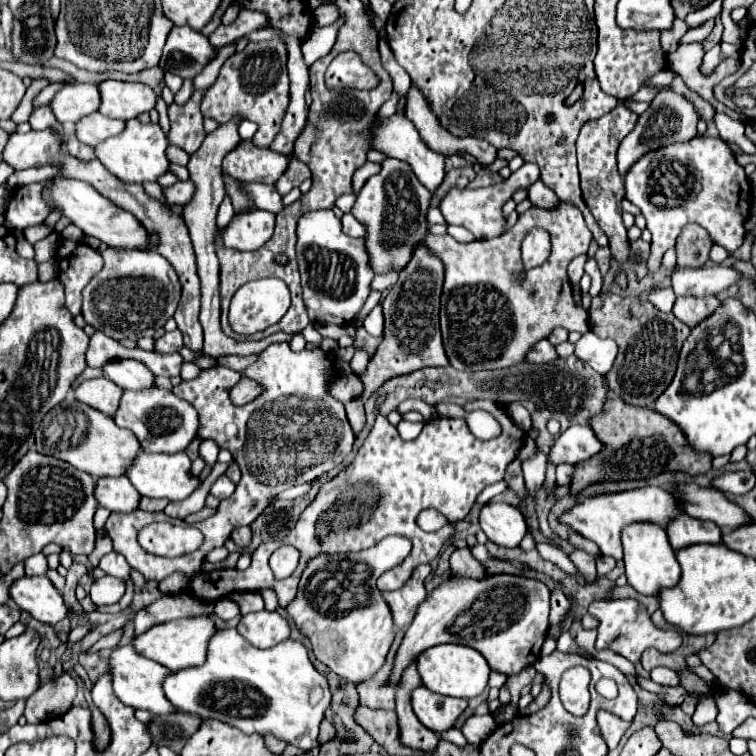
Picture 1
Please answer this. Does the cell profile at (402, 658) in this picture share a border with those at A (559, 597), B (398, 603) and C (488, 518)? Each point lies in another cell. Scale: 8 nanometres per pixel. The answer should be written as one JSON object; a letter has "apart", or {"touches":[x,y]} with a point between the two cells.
{"A":{"touches":[549,608]},"B":{"touches":[415,613]},"C":"apart"}

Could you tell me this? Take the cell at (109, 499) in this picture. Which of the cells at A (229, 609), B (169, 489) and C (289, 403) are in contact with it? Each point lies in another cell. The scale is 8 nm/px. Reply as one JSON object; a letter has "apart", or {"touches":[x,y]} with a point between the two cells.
{"A":"apart","B":{"touches":[133,486]},"C":{"touches":[125,512]}}

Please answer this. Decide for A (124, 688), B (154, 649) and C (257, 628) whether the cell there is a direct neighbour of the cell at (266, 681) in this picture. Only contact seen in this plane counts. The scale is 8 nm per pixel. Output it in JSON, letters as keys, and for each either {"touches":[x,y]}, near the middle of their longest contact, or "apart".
{"A":{"touches":[164,693]},"B":{"touches":[205,656]},"C":{"touches":[257,646]}}

